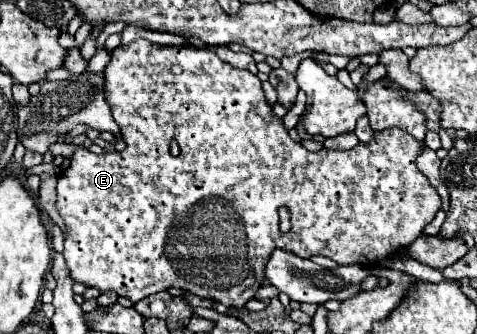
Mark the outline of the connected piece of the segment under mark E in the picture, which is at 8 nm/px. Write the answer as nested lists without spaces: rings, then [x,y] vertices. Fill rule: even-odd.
[[[134,40],[130,44],[120,44],[116,50],[112,50],[112,60],[104,70],[104,78],[106,78],[106,100],[112,108],[114,120],[120,126],[120,134],[126,142],[126,148],[122,152],[110,152],[110,154],[92,154],[86,148],[78,148],[70,160],[70,168],[66,168],[58,176],[58,210],[68,226],[64,238],[64,260],[70,268],[70,278],[84,286],[98,288],[100,292],[114,290],[118,296],[126,296],[132,302],[138,302],[142,298],[148,298],[152,294],[176,286],[200,298],[208,298],[224,306],[242,308],[248,300],[256,296],[256,290],[262,286],[266,258],[270,258],[274,248],[294,252],[302,258],[320,254],[332,258],[336,264],[364,264],[366,258],[366,266],[374,266],[378,258],[390,256],[410,246],[410,242],[414,242],[422,234],[424,226],[430,224],[440,210],[438,192],[416,166],[416,158],[422,152],[422,146],[426,146],[426,142],[418,142],[414,136],[404,134],[404,130],[394,128],[394,130],[376,132],[372,142],[368,144],[358,142],[352,150],[324,148],[320,152],[308,152],[300,142],[294,142],[290,138],[282,118],[274,116],[258,76],[254,76],[248,70],[240,70],[222,62],[218,54],[210,48],[190,48],[190,46],[178,48],[178,46],[152,44],[148,40]],[[172,140],[176,140],[180,146],[180,154],[176,158],[170,154]],[[280,206],[288,206],[292,214],[292,230],[286,234],[280,232],[278,228]]]

